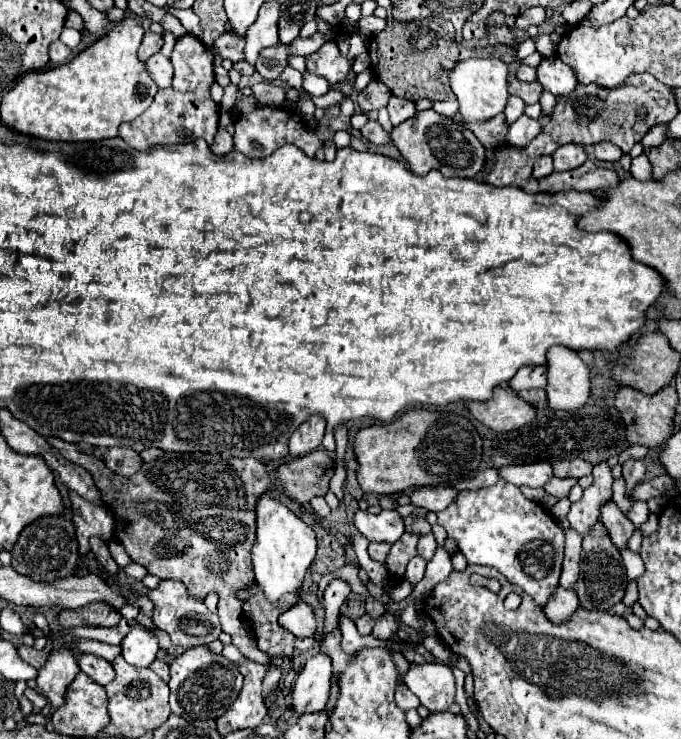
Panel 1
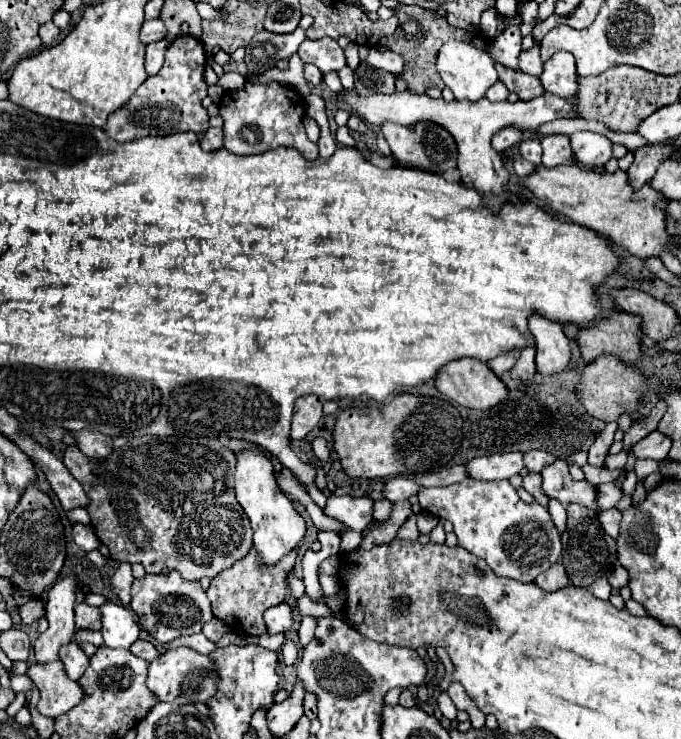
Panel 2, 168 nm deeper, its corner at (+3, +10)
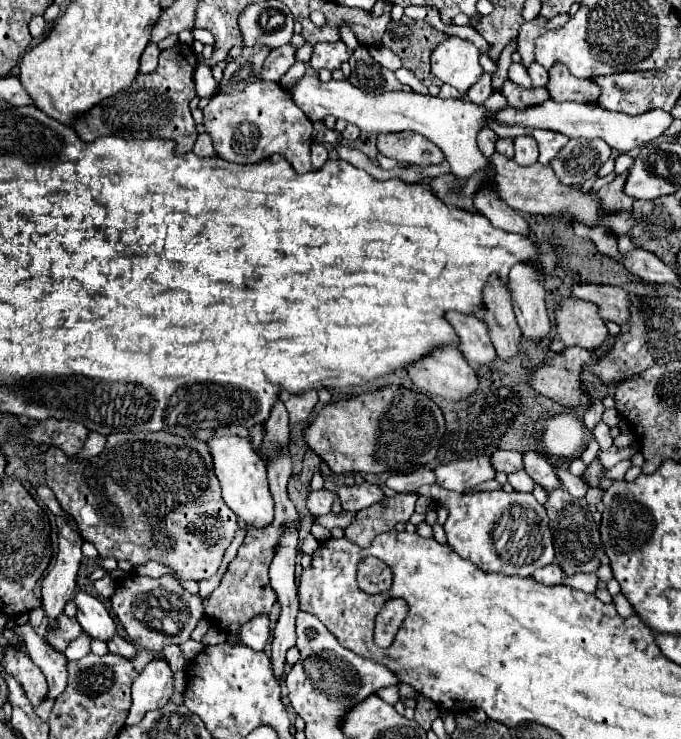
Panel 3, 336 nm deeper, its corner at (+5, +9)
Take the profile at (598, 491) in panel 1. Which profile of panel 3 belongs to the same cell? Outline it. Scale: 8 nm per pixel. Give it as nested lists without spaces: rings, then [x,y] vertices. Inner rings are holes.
[[[599,399],[591,407],[587,407],[587,411],[585,411],[585,425],[587,425],[589,431],[593,431],[597,427],[597,423],[601,421],[603,411],[605,411],[605,407],[603,407],[603,403]]]

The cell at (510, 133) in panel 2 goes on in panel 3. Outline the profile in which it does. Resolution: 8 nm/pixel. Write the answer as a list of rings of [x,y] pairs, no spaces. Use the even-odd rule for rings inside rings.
[[[485,127],[485,131],[481,131],[481,135],[477,137],[477,143],[479,143],[479,147],[481,147],[481,153],[485,155],[485,157],[491,157],[493,153],[495,153],[495,143],[497,143],[497,133],[493,131],[493,129],[489,129],[489,127]]]

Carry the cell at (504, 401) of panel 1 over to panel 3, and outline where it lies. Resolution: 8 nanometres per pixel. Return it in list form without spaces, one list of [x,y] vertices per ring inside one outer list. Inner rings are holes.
[[[445,347],[433,355],[427,355],[421,359],[421,363],[413,363],[413,367],[407,369],[411,381],[425,393],[433,393],[451,401],[463,401],[469,395],[473,395],[479,389],[479,377],[477,371],[467,363],[463,353],[457,347]]]

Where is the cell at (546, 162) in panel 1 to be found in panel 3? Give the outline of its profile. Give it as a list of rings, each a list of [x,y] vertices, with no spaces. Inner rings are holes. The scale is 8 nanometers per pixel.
[[[523,135],[515,139],[515,157],[513,161],[519,165],[533,165],[539,157],[539,149],[537,143],[531,135]]]

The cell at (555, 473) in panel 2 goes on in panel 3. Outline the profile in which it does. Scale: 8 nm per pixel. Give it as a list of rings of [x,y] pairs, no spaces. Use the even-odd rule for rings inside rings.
[[[529,451],[525,453],[525,471],[531,475],[531,479],[541,485],[545,491],[553,491],[553,489],[563,489],[563,483],[559,481],[555,467],[539,453]]]

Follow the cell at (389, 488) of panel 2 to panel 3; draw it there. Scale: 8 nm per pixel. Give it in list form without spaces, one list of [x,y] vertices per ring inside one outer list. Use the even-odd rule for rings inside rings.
[[[363,483],[363,485],[353,485],[353,487],[341,487],[339,499],[345,511],[361,511],[365,507],[371,507],[373,503],[381,503],[385,495],[379,485]]]

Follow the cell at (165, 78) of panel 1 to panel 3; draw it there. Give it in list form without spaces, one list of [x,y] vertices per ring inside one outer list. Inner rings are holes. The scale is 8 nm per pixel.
[[[149,43],[147,49],[141,55],[141,73],[153,73],[157,69],[157,57],[159,57],[159,47],[155,43]]]

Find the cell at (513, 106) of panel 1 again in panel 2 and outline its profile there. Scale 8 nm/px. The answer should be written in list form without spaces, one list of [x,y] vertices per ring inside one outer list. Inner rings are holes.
[[[495,82],[495,86],[493,86],[491,90],[487,90],[487,94],[485,94],[485,98],[487,98],[487,100],[491,100],[491,102],[507,100],[507,96],[509,96],[509,92],[505,90],[505,86],[503,86],[501,82]]]

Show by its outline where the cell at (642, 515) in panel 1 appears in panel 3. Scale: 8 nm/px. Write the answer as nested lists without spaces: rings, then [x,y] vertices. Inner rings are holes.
[[[557,469],[557,475],[559,475],[559,479],[561,479],[561,483],[565,485],[565,489],[573,495],[573,497],[577,497],[577,499],[583,499],[585,495],[587,495],[587,489],[589,489],[589,485],[581,479],[581,477],[575,477],[575,475],[571,475],[567,469]]]

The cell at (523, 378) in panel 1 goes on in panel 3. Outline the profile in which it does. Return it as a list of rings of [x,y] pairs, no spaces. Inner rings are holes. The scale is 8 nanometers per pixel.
[[[449,311],[449,323],[453,323],[453,329],[457,331],[461,343],[459,349],[465,355],[465,359],[469,361],[471,367],[487,367],[495,361],[497,351],[491,343],[489,337],[489,329],[487,325],[477,319],[477,317],[467,317],[467,315],[459,315],[459,313],[451,313]]]

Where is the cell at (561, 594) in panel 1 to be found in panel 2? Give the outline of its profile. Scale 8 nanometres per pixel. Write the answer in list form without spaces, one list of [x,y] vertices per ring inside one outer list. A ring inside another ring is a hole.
[[[557,562],[555,566],[551,566],[543,574],[539,574],[539,578],[535,578],[535,584],[539,588],[543,588],[543,590],[549,590],[549,592],[553,590],[555,592],[555,590],[567,586],[569,584],[569,578],[567,578],[567,572],[563,570],[563,564]]]

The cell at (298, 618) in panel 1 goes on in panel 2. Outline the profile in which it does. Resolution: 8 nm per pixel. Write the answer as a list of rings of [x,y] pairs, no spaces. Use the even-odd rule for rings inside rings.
[[[279,604],[279,606],[271,606],[265,610],[263,614],[265,626],[267,626],[267,634],[279,634],[279,632],[287,632],[293,626],[293,612],[289,608],[289,604]]]

